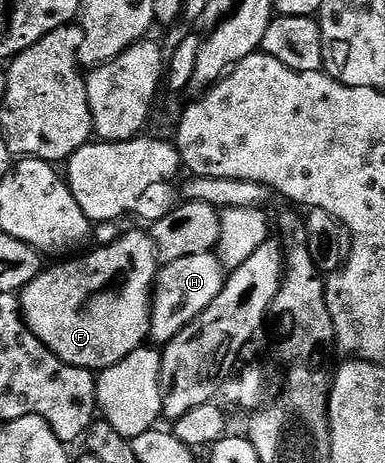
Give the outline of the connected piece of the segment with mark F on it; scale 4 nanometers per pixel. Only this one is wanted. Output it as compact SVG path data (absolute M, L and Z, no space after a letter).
M129 231L114 243L85 254L54 262L54 267L46 266L21 290L19 302L25 324L55 357L72 367L100 373L146 346L153 324L153 285L157 282L159 256L152 234L141 231Z

